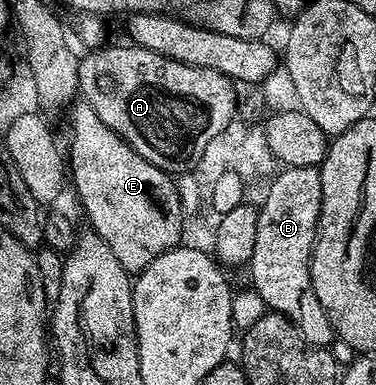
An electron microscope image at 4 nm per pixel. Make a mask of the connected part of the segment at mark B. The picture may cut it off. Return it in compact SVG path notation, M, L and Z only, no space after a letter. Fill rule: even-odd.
M288 166L279 171L279 174L270 182L270 191L267 192L266 199L258 206L256 248L248 263L249 285L260 294L267 311L282 314L298 329L300 336L308 340L308 344L329 347L336 335L324 308L320 308L320 300L316 300L316 292L312 288L310 275L310 257L314 247L314 237L318 231L322 203L322 185L320 184L322 171L316 166Z

